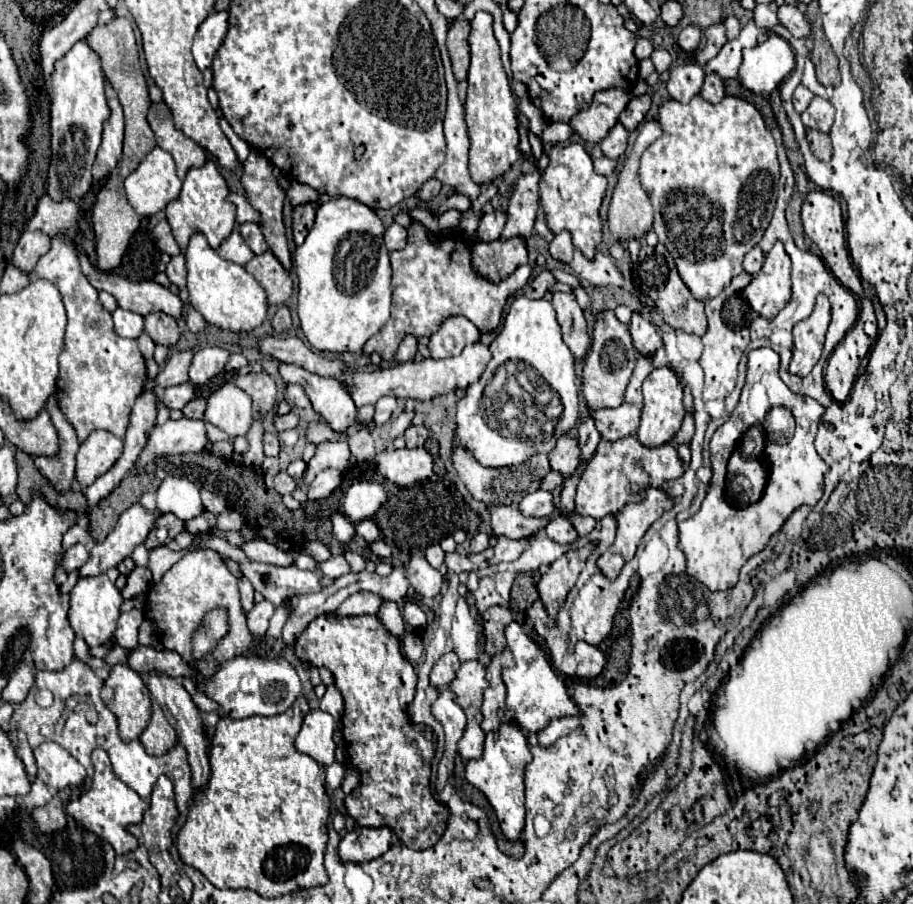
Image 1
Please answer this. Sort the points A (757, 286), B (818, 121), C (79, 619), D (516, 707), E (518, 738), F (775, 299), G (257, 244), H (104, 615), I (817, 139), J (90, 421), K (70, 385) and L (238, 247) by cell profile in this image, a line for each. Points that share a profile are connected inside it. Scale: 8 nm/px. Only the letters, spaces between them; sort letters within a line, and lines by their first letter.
A F
B
C H
D
E
G
I
J K
L

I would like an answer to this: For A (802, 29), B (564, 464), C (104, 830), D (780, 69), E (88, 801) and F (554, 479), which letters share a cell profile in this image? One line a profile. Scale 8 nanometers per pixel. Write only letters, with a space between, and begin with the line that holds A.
A
B
C E
D
F

